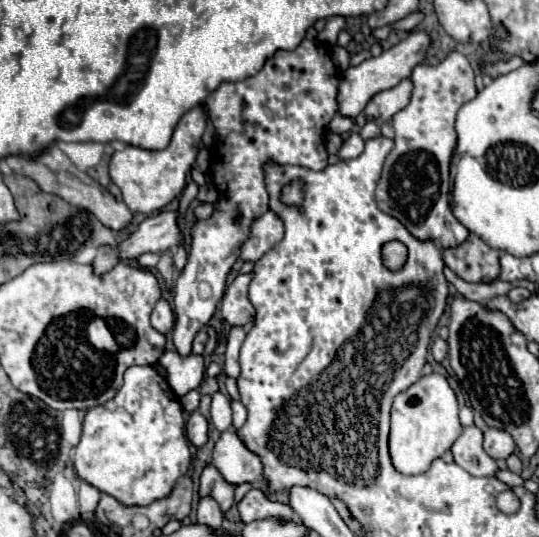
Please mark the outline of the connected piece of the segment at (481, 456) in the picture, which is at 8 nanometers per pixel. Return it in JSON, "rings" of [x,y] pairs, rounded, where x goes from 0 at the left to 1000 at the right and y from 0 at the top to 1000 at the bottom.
{"rings":[[[863,795],[855,814],[837,832],[844,862],[874,885],[911,888],[926,877],[918,855],[911,855],[896,836],[896,803],[889,795]]]}

